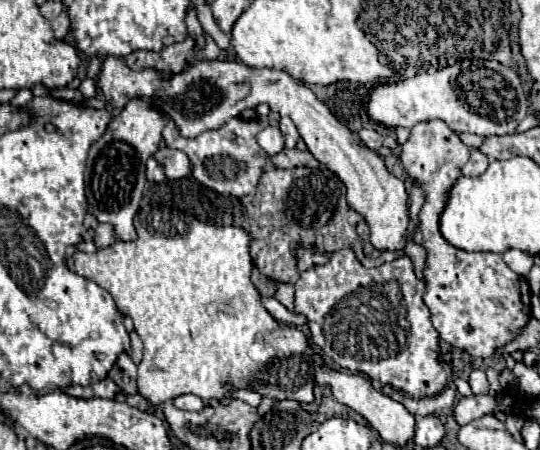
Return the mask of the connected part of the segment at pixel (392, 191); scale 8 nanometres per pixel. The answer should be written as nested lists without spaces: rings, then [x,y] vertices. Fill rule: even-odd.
[[[104,57],[98,75],[98,87],[102,89],[106,101],[116,109],[122,109],[134,97],[156,95],[154,103],[174,119],[184,137],[196,137],[208,129],[218,129],[228,119],[238,117],[244,109],[266,103],[270,111],[278,111],[280,115],[286,115],[294,121],[302,141],[316,157],[316,161],[336,173],[346,185],[346,199],[350,209],[362,215],[370,227],[370,243],[378,251],[400,251],[406,247],[410,217],[404,181],[386,169],[382,157],[376,151],[370,151],[366,145],[354,139],[352,131],[334,117],[328,105],[320,101],[310,87],[294,81],[288,73],[274,69],[254,69],[236,61],[198,61],[164,81],[164,77],[152,69],[132,71],[124,59]]]

